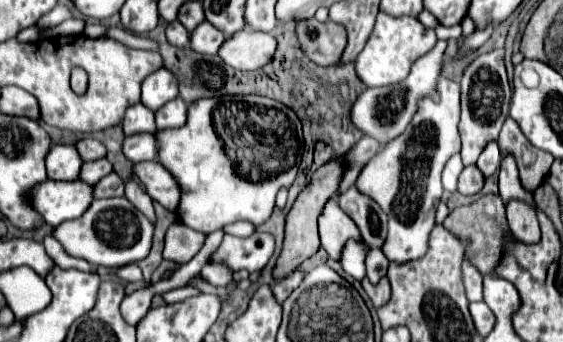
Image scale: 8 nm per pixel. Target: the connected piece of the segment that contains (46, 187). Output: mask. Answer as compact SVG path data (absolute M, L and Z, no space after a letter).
M46 179L28 191L30 207L56 227L62 221L80 217L92 203L92 187L84 181L52 181Z

